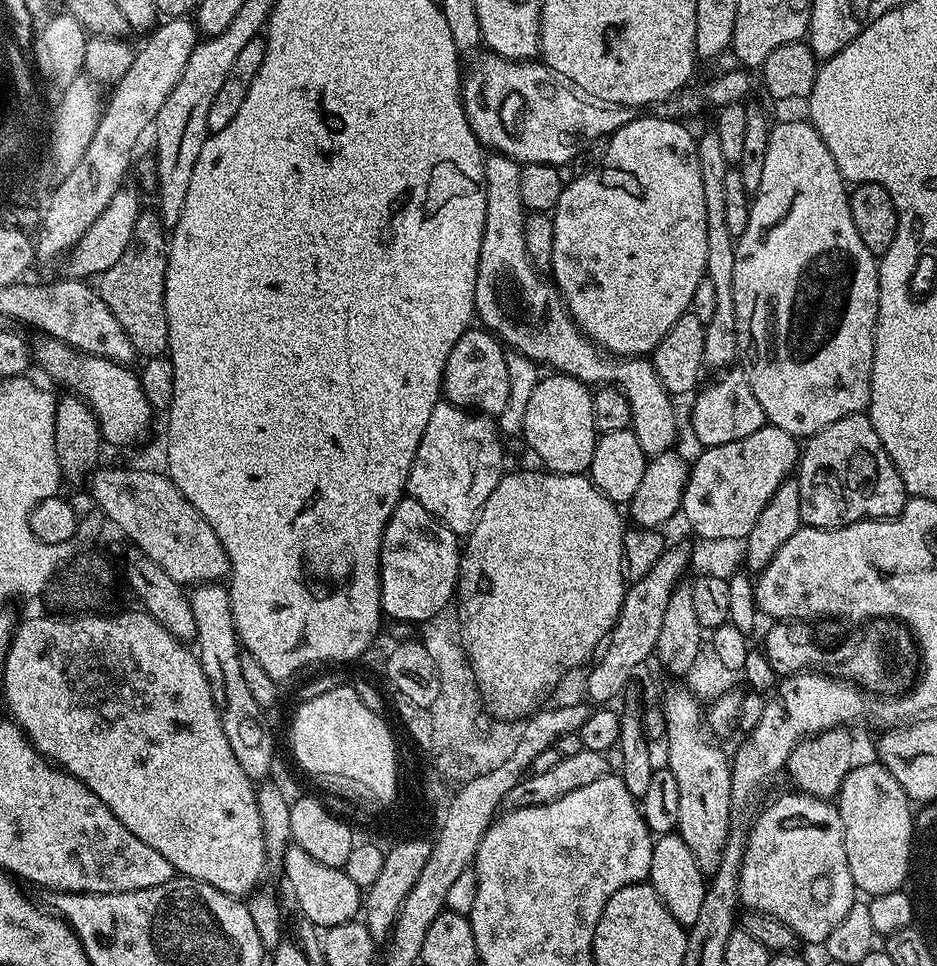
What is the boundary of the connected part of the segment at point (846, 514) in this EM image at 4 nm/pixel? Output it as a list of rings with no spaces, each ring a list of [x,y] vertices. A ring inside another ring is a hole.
[[[867,414],[838,418],[838,422],[830,422],[807,437],[795,479],[800,487],[802,521],[810,528],[841,528],[859,520],[882,520],[904,509],[904,483]]]

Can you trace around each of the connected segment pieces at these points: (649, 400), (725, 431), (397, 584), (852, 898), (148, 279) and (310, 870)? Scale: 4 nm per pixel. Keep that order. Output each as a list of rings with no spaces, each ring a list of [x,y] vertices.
[[[492,154],[484,161],[484,181],[486,182],[486,226],[482,230],[482,246],[478,258],[478,278],[476,279],[476,310],[479,323],[491,332],[497,340],[503,342],[511,351],[518,352],[533,360],[537,365],[549,364],[549,369],[557,373],[578,378],[589,386],[614,384],[621,388],[630,402],[632,431],[642,442],[642,450],[648,457],[654,457],[669,451],[676,440],[676,408],[673,397],[669,396],[654,370],[651,359],[629,358],[605,354],[581,332],[564,299],[556,289],[555,283],[549,282],[532,265],[530,254],[526,254],[524,237],[524,217],[526,209],[522,202],[522,190],[518,186],[521,165],[508,156]]]
[[[729,367],[717,376],[720,377],[713,384],[705,383],[695,393],[696,401],[692,404],[692,432],[704,448],[750,438],[750,434],[754,434],[766,424],[762,406],[758,406],[758,398],[754,398],[754,390],[750,390],[750,382],[743,367]]]
[[[405,498],[394,506],[394,514],[384,527],[380,547],[380,601],[384,616],[392,620],[417,620],[423,622],[449,607],[456,592],[460,574],[462,544],[456,533],[450,531],[440,520],[434,519],[419,502]]]
[[[792,790],[789,796],[778,797],[761,816],[759,813],[753,819],[740,871],[740,904],[745,909],[773,915],[785,921],[803,943],[805,940],[820,946],[857,900],[858,889],[850,878],[850,866],[846,862],[840,809],[835,803]]]
[[[141,211],[138,222],[134,222],[130,246],[126,246],[122,258],[118,258],[118,262],[114,262],[114,266],[110,266],[110,270],[106,270],[98,278],[98,291],[102,302],[110,306],[110,314],[118,318],[122,330],[126,330],[126,338],[130,338],[137,353],[144,358],[163,356],[168,350],[164,291],[169,243],[159,211]]]
[[[289,846],[282,865],[284,876],[292,887],[292,896],[300,907],[303,919],[320,930],[342,926],[342,922],[357,919],[362,912],[362,889],[343,868],[322,866],[318,858],[310,858],[306,850]]]

